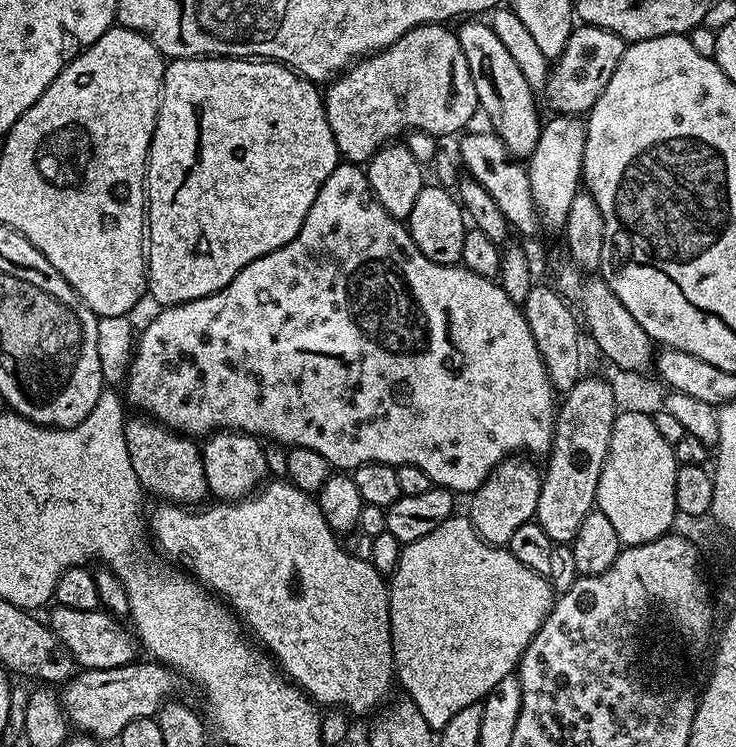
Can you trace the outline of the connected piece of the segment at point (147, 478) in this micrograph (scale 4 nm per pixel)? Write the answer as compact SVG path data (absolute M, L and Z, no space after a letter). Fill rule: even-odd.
M136 414L133 420L132 417L125 419L124 433L126 434L126 450L130 450L130 466L134 466L134 474L138 474L138 482L145 493L153 492L154 495L160 496L156 498L161 501L181 506L199 505L203 501L200 499L209 495L202 462L202 448L193 437L176 432L147 414Z

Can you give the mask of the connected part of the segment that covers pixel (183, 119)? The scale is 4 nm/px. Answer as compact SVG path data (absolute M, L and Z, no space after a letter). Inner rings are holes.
M189 56L187 58L176 58L165 67L164 87L160 93L160 109L156 115L156 129L152 135L152 145L148 151L148 171L146 173L146 292L149 297L153 296L157 300L157 305L167 306L170 304L185 304L198 298L206 298L218 290L225 288L239 272L254 258L262 258L282 246L286 246L302 230L302 222L306 222L306 214L310 214L310 206L314 206L314 198L318 198L318 190L322 190L322 182L330 178L330 174L335 170L337 164L341 163L342 157L336 139L330 128L330 122L324 109L324 98L319 88L313 81L299 76L292 68L287 68L284 64L277 64L274 60L267 58L233 58L231 56Z

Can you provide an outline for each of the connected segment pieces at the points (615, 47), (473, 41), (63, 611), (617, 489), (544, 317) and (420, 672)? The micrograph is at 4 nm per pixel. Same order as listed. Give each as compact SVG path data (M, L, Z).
M586 23L573 27L566 42L566 50L562 50L560 57L551 65L548 82L542 89L543 95L548 95L552 112L577 117L588 113L594 102L598 102L606 82L610 82L625 47L624 39L610 30L602 30Z
M468 18L461 28L455 29L458 42L466 54L466 66L470 66L470 78L474 78L474 94L478 94L479 111L488 115L491 131L496 133L511 156L528 158L538 144L542 117L536 109L537 93L526 82L526 76L514 62L510 50L506 50L502 38L494 34L491 23L480 18Z
M56 606L53 609L52 620L50 619L52 633L68 647L68 653L76 659L77 665L81 669L110 670L131 664L137 659L138 640L133 629L117 617L100 608L74 610Z
M621 412L614 422L614 430L610 434L610 450L606 462L602 466L602 478L598 478L598 490L596 491L596 508L602 514L606 514L606 518L614 525L614 530L618 534L621 545L631 546L633 544L645 544L646 542L654 542L659 536L669 535L673 531L672 523L678 520L676 503L674 502L674 478L677 470L676 449L670 442L658 432L658 426L654 426L652 416L646 413L624 413Z
M536 282L532 285L528 299L523 301L522 311L557 393L563 394L574 390L574 386L582 379L586 365L579 350L582 324L573 305L565 300L553 285L551 288L548 284Z
M453 514L438 526L434 526L434 530L430 530L430 534L422 534L422 538L401 547L396 568L390 573L388 590L394 676L399 687L401 684L408 691L405 692L407 699L412 700L414 706L418 706L422 718L426 718L426 722L433 730L444 728L446 722L450 722L450 718L454 718L454 714L458 714L458 710L462 710L471 704L481 703L484 696L490 694L490 690L494 690L494 686L498 686L498 682L502 682L502 678L513 675L517 671L526 646L530 646L530 642L534 638L534 634L538 634L542 622L546 622L546 618L552 609L553 599L553 584L545 573L530 570L530 566L522 566L522 562L518 562L518 558L514 558L514 554L509 552L507 547L487 544L476 533L467 515Z

